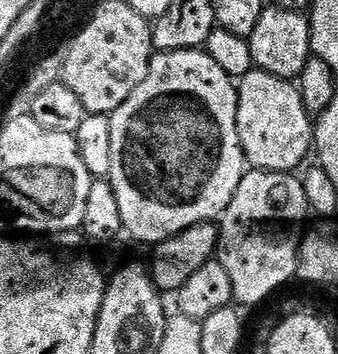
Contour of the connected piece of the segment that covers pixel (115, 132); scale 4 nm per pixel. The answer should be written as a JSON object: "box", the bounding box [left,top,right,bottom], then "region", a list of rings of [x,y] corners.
{"box":[107,48,246,247],"region":[[[203,48],[183,49],[182,51],[170,51],[169,53],[157,52],[148,64],[146,79],[134,87],[130,99],[122,103],[108,117],[110,123],[110,171],[107,180],[111,182],[114,197],[118,203],[118,215],[121,216],[123,232],[132,236],[134,240],[141,241],[144,245],[155,247],[164,241],[169,241],[174,235],[186,231],[195,225],[206,225],[223,217],[230,199],[234,197],[234,191],[238,189],[238,183],[246,172],[244,152],[238,139],[238,127],[236,126],[236,87],[237,82]]]}

